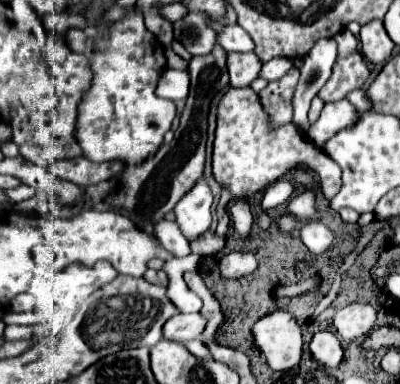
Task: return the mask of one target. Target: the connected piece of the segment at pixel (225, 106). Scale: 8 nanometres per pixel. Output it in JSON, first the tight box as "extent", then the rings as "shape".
{"extent":[213,87,342,199],"shape":[[[231,87],[221,99],[217,111],[217,131],[213,143],[215,179],[223,187],[229,187],[237,199],[249,199],[271,187],[281,177],[295,173],[299,167],[307,167],[319,175],[321,191],[327,199],[333,199],[333,195],[341,189],[342,171],[331,157],[321,157],[321,149],[315,149],[311,141],[305,141],[291,123],[271,131],[257,93],[251,87]]]}

